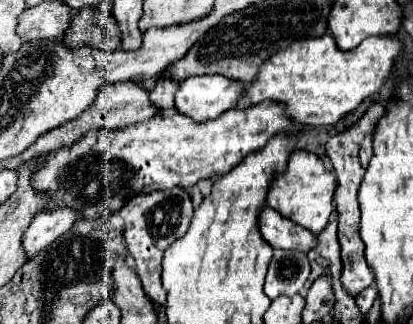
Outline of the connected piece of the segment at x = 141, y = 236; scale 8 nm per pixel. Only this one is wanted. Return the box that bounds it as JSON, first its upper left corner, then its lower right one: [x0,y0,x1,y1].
[119,187,193,305]

